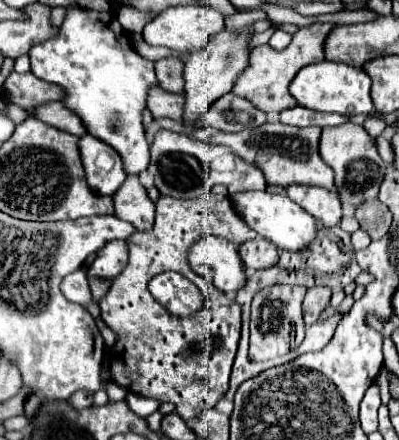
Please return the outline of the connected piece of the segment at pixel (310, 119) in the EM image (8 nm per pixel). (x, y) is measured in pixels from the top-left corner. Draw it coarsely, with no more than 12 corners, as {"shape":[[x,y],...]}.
{"shape":[[303,106],[279,114],[291,126],[337,126],[349,118],[339,114],[319,114]]}

